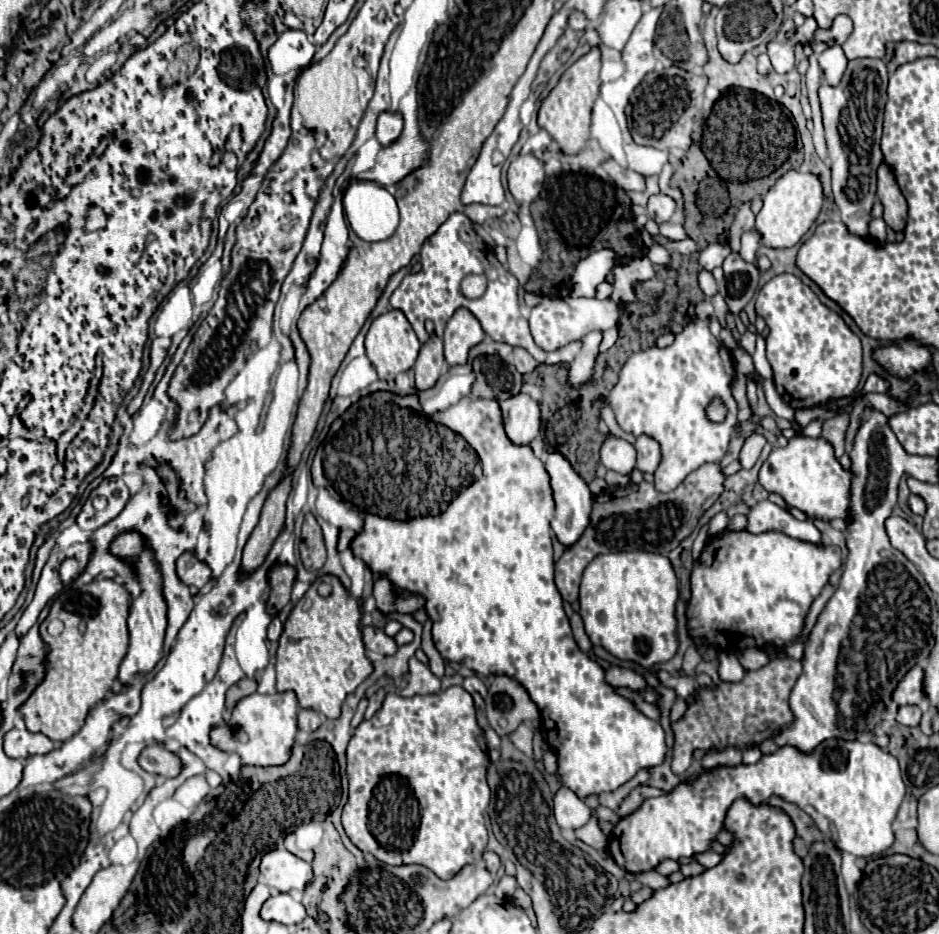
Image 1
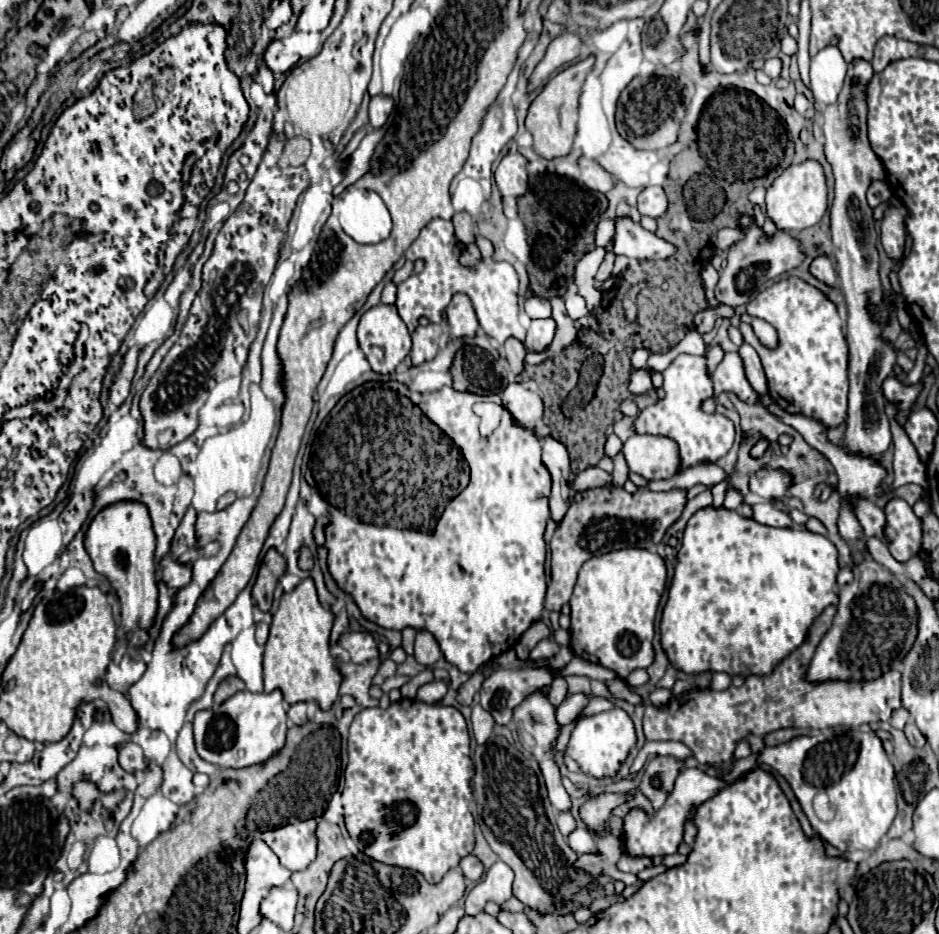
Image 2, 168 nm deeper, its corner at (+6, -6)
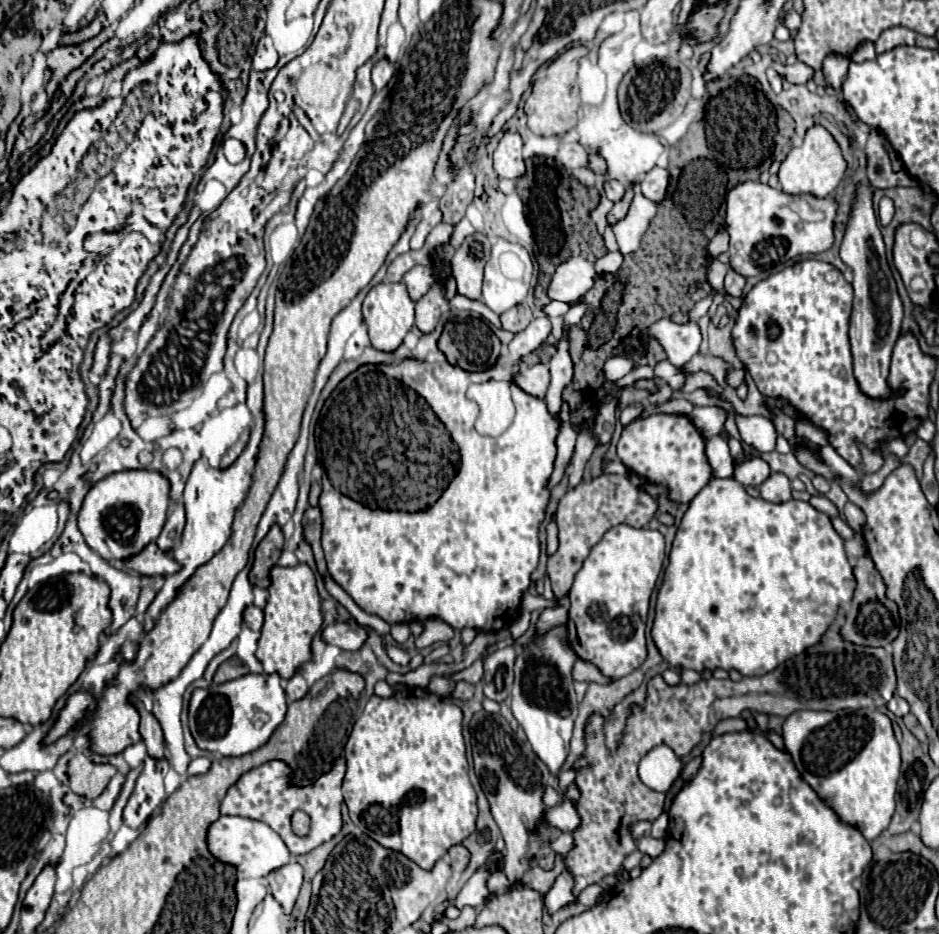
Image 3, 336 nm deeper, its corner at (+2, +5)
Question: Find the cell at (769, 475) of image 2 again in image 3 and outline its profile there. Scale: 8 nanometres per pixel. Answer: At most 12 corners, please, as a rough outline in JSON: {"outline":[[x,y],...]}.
{"outline":[[750,453],[734,465],[734,479],[758,487],[772,473],[770,465]]}

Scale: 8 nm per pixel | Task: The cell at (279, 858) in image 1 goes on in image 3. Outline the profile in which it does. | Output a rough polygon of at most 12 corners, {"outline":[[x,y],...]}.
{"outline":[[246,817],[208,827],[208,851],[259,881],[290,863],[274,829]]}

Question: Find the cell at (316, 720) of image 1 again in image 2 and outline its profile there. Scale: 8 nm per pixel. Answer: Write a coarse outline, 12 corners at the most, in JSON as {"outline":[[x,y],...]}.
{"outline":[[306,704],[290,706],[288,718],[296,726],[304,726],[306,718]]}

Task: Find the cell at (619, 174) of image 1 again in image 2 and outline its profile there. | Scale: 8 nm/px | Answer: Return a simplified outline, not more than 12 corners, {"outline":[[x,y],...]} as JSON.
{"outline":[[580,158],[582,182],[610,192],[616,182],[598,162]]}

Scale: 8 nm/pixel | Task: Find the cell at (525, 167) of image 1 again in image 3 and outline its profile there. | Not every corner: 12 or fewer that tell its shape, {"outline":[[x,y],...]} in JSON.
{"outline":[[506,131],[494,151],[500,177],[524,175],[522,139]]}

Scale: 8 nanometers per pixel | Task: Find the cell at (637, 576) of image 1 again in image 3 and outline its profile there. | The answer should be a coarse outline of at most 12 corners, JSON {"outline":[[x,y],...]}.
{"outline":[[616,525],[568,593],[568,639],[602,675],[646,659],[664,561],[654,529]]}

